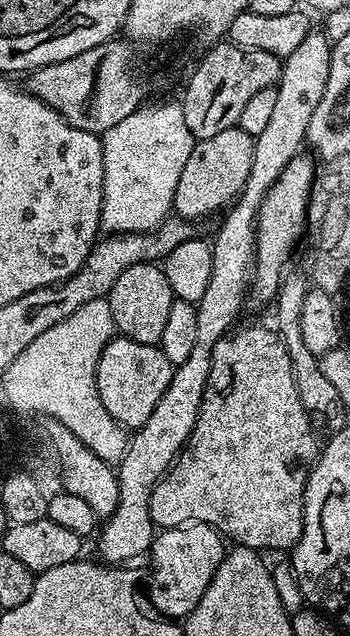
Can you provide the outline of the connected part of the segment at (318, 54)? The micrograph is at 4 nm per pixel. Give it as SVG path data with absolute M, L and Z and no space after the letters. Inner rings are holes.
M312 28L309 29L306 40L302 40L302 44L298 44L298 48L294 48L294 52L290 52L290 56L282 59L280 81L276 86L278 101L272 109L271 119L266 123L266 129L261 134L255 135L254 160L250 164L250 176L246 176L246 184L240 195L236 197L236 201L227 207L226 213L223 215L223 218L225 217L224 223L221 224L216 239L211 239L210 242L212 247L210 284L206 284L206 292L203 294L202 300L195 303L198 316L198 337L196 337L194 349L190 351L190 360L186 360L181 366L173 369L170 384L166 388L166 392L162 392L162 400L158 400L154 412L150 412L150 420L146 420L146 424L139 426L129 437L124 459L118 463L116 470L116 479L120 485L118 488L118 508L114 508L114 512L103 523L98 534L101 554L99 557L105 563L128 564L131 563L128 562L131 558L136 558L139 554L147 555L152 549L154 537L154 527L150 516L152 490L160 483L161 478L171 471L180 451L188 443L188 437L192 435L192 429L204 399L204 389L210 376L214 344L218 344L218 340L225 338L229 331L237 325L237 323L235 324L236 317L239 316L240 309L244 306L244 298L246 302L246 295L252 284L252 269L256 267L256 217L260 211L260 205L266 192L270 192L274 180L278 180L278 176L282 176L282 168L286 168L286 164L290 164L290 160L305 149L310 120L314 116L314 111L318 109L318 103L322 100L322 92L326 92L332 47L333 43L329 42L328 35L324 33L323 29Z

